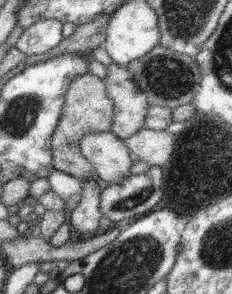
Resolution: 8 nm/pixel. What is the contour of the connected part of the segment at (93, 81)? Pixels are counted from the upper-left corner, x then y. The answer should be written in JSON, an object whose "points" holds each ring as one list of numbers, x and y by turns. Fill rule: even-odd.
{"points":[[90,72,76,77,76,80,66,89,58,123,50,136,53,169,81,181,91,177,94,174,93,167,81,156,78,142,88,133,110,132,114,117,113,109,113,101,108,97,106,85,102,80,91,75]]}

